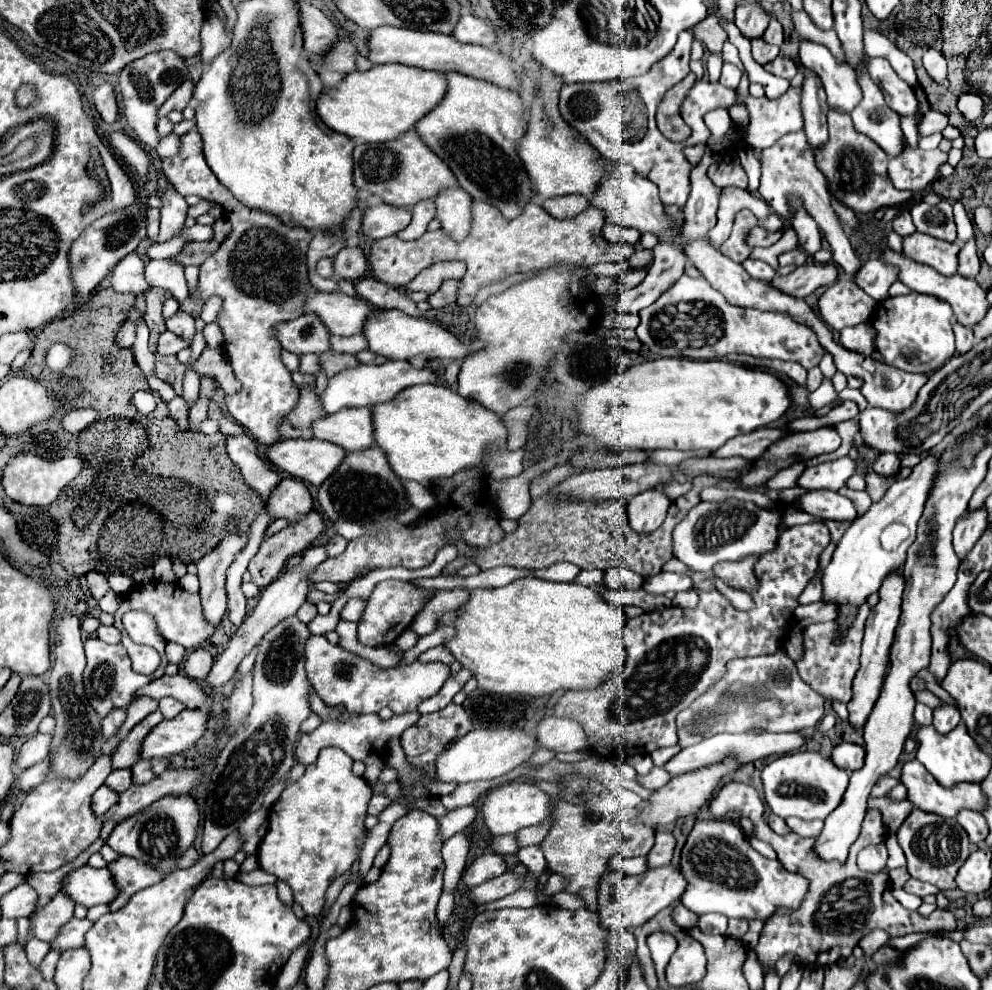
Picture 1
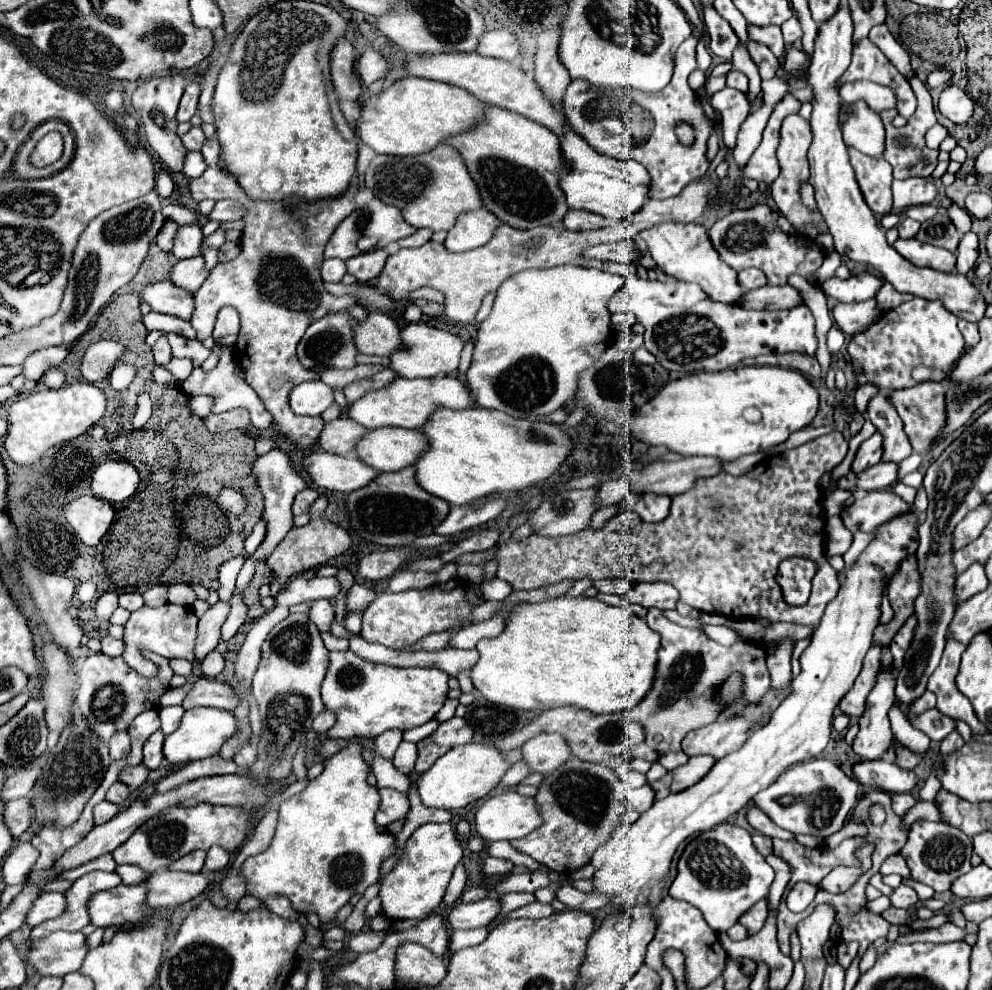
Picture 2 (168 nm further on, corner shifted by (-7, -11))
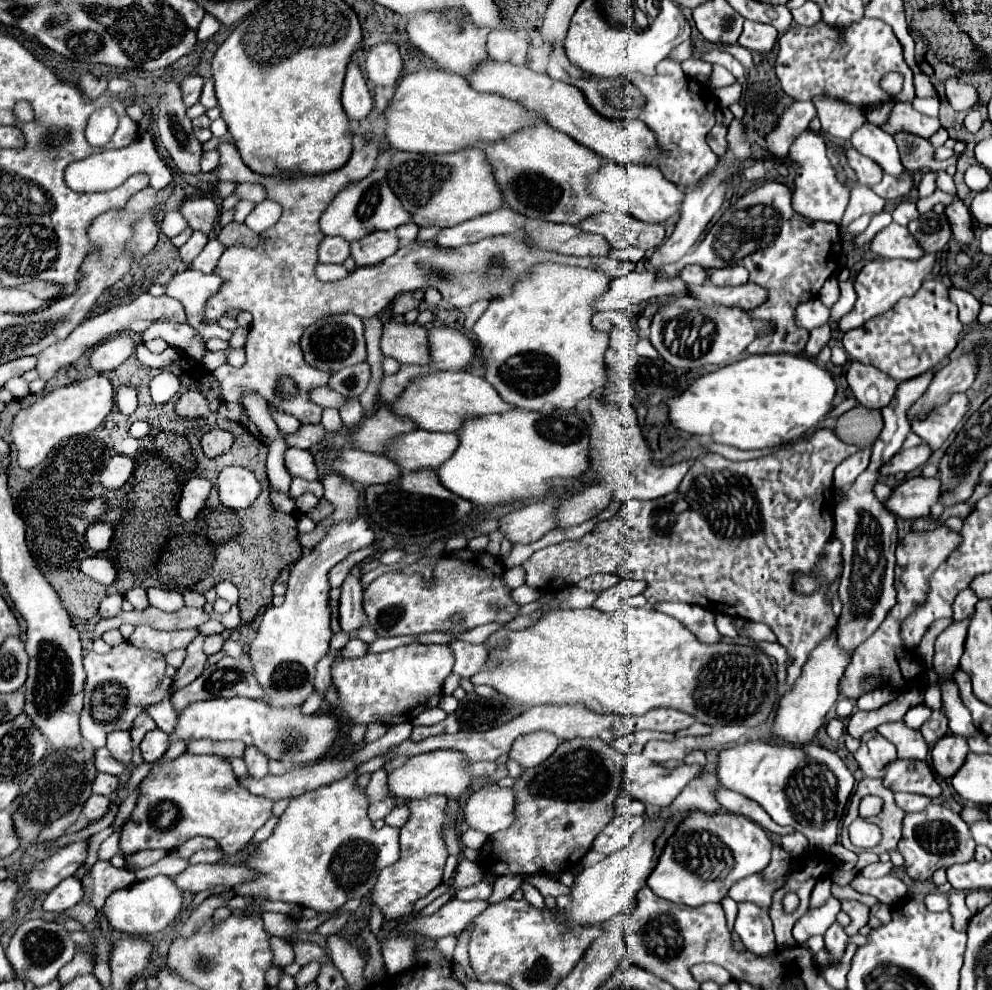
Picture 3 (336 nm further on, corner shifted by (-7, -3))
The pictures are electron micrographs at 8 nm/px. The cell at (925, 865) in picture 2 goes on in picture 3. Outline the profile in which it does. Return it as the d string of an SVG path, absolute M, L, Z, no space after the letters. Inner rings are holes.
M930 803L924 811L908 813L904 817L904 829L902 839L898 843L898 851L904 857L906 873L916 881L928 881L942 867L972 861L974 847L976 845L974 839L970 837L968 825L962 821L958 813L952 813L946 807Z

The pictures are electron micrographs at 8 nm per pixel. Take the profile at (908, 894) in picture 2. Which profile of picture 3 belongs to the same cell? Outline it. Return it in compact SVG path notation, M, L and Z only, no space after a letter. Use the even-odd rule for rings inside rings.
M890 873L890 875L886 875L886 877L880 877L880 879L866 879L866 877L858 875L858 877L852 881L850 887L856 889L856 891L860 891L860 893L874 895L874 897L878 897L884 905L890 905L890 907L896 905L896 903L906 895L906 891L908 891L906 883L904 883L898 875L894 875L894 873Z

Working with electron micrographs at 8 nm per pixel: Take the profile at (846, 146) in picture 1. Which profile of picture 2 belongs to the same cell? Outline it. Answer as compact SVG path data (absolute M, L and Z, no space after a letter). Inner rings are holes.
M850 149L850 163L854 167L858 185L870 209L876 215L890 213L892 211L892 191L890 191L892 169L880 167L888 163L884 159L870 159L868 155L862 155L856 149Z

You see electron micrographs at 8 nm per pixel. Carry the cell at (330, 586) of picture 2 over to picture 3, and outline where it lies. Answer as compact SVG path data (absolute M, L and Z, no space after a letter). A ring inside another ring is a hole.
M372 547L360 549L358 553L352 553L350 557L346 557L346 559L340 561L336 567L332 567L332 569L330 569L330 573L328 573L328 581L330 581L330 587L339 588L350 572L352 565L360 563L360 561L362 561L362 559L366 559L368 555L372 555Z

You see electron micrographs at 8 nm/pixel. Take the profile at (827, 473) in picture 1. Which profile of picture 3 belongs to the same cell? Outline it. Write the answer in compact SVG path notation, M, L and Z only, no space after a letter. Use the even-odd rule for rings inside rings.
M924 443L918 447L912 447L912 449L902 449L886 465L880 467L880 475L896 475L900 471L910 473L910 471L922 467L930 455L932 455L932 449Z

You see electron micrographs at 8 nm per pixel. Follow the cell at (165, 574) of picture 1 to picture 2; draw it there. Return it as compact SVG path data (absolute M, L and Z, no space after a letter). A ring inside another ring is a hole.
M180 583L180 585L170 585L168 587L168 601L174 605L182 605L182 607L192 607L192 603L196 601L196 593L192 591L192 587Z

